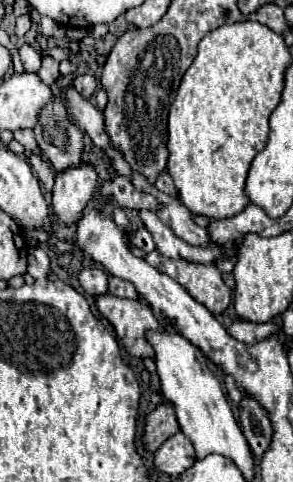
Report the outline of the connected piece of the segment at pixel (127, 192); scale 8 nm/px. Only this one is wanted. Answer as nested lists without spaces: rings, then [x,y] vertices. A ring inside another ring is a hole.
[[[116,176],[114,182],[104,182],[102,196],[112,198],[122,208],[132,208],[132,210],[148,208],[148,210],[156,212],[156,202],[152,202],[152,196],[140,194],[138,190],[134,190],[134,186],[128,182],[128,178]]]

